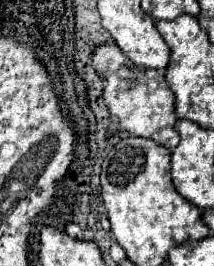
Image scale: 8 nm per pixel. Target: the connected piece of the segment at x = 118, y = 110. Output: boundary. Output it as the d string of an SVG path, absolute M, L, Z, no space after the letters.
M95 45L91 55L91 67L95 73L105 81L103 99L109 107L111 117L119 123L123 131L127 131L133 137L149 137L155 143L173 149L179 143L179 135L173 131L175 127L175 111L173 111L173 93L165 81L163 69L149 71L149 69L137 69L129 63L129 59L123 55L123 51L117 45Z

